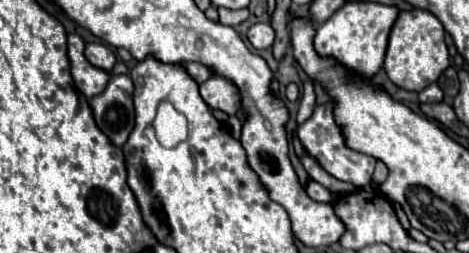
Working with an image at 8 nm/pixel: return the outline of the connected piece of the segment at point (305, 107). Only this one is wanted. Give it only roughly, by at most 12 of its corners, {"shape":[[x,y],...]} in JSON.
{"shape":[[303,83],[303,95],[296,118],[302,124],[315,108],[313,83]]}

